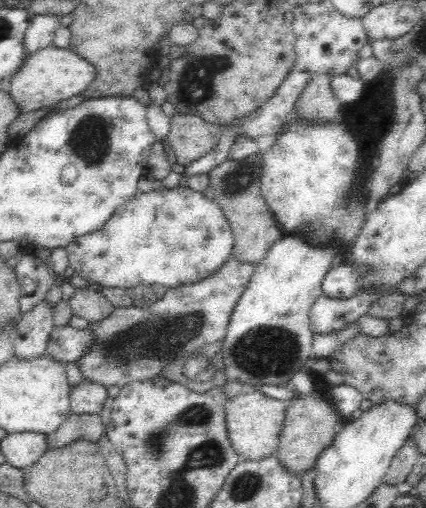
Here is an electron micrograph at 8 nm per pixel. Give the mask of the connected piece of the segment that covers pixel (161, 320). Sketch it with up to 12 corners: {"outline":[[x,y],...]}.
{"outline":[[226,259],[88,322],[72,363],[106,389],[222,343],[255,265]]}

